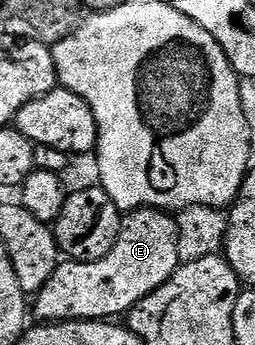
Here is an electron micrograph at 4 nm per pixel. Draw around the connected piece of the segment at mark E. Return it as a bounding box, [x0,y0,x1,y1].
[34,208,182,324]

